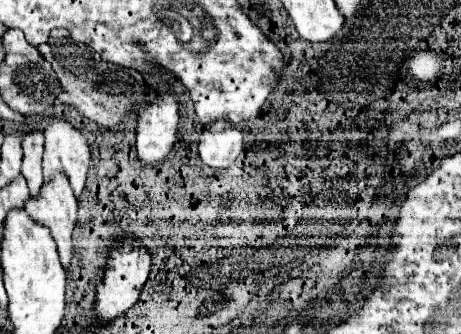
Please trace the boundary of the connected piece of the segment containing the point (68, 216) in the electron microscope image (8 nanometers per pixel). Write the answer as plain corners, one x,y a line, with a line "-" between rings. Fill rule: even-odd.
64,172
54,174
50,182
42,184
36,196
26,200
26,212
32,214
36,222
52,230
64,266
68,266
72,258
72,230
76,226
76,210
78,200

